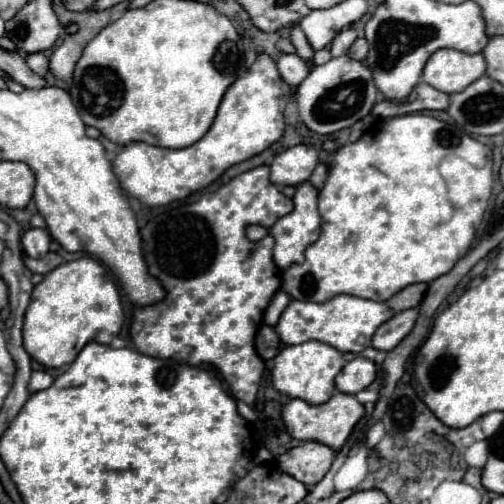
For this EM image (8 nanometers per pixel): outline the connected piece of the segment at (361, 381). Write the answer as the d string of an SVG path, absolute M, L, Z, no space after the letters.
M356 357L344 365L344 369L336 375L336 389L342 393L358 393L366 389L376 379L376 365L366 357Z

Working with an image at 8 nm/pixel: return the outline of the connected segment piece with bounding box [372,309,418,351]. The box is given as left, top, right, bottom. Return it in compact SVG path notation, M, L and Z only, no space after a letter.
M406 309L396 313L390 321L380 325L372 337L372 347L378 351L392 351L414 327L418 309Z

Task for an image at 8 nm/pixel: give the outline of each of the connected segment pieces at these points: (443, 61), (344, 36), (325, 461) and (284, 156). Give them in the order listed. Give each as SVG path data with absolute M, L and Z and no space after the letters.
M438 49L426 63L422 81L444 93L458 93L486 73L482 53L468 55L456 49Z
M342 29L342 33L338 33L338 35L334 37L334 41L330 43L332 55L334 55L334 57L346 55L348 49L350 49L350 45L354 43L354 39L356 39L356 33L354 33L352 29Z
M304 441L278 457L278 469L290 473L304 485L316 485L330 469L334 451L318 441Z
M296 145L274 157L270 165L270 181L284 185L300 185L310 179L318 165L318 151L310 145Z

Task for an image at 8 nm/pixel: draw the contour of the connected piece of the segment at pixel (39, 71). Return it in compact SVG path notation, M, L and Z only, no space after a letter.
M44 53L28 55L28 57L26 57L26 63L28 63L28 67L30 67L36 75L40 75L40 77L44 77L44 75L48 73L48 57L46 57Z

